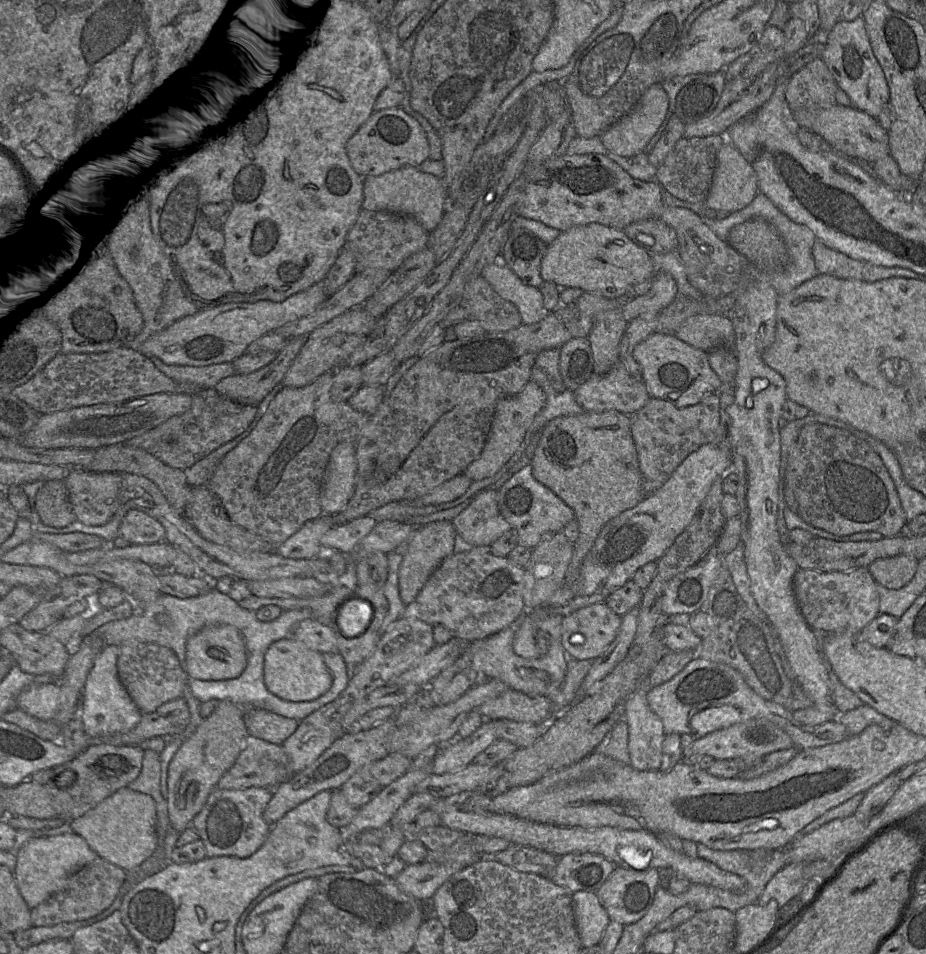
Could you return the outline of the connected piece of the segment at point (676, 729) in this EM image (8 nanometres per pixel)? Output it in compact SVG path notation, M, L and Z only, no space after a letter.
M698 657L690 661L673 678L650 689L647 701L651 710L662 721L665 735L688 734L696 740L751 718L765 718L782 728L798 749L822 747L843 741L850 736L837 718L815 726L797 722L790 710L759 696L731 666Z

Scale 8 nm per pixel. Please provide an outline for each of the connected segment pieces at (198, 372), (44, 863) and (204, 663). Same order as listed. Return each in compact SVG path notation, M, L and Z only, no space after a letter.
M156 357L149 358L152 364L169 378L198 386L199 389L213 388L221 379L235 374L230 362L207 366L168 365Z
M74 833L30 839L15 853L17 862L14 877L30 909L61 891L78 870L99 857L82 837Z
M232 625L206 626L192 635L186 644L186 673L204 681L220 681L237 678L247 665L247 650L241 632Z

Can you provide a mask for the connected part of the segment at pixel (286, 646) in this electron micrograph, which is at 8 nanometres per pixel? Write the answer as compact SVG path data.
M288 636L272 642L268 647L264 657L264 683L271 693L281 699L292 702L312 701L331 688L332 675L322 653Z

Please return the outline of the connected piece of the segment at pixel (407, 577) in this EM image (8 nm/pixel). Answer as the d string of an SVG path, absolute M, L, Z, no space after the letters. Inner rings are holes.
M449 520L416 526L407 542L407 551L402 556L399 567L399 595L405 605L412 603L416 599L434 570L446 557L453 553L456 535L455 527L452 521Z

